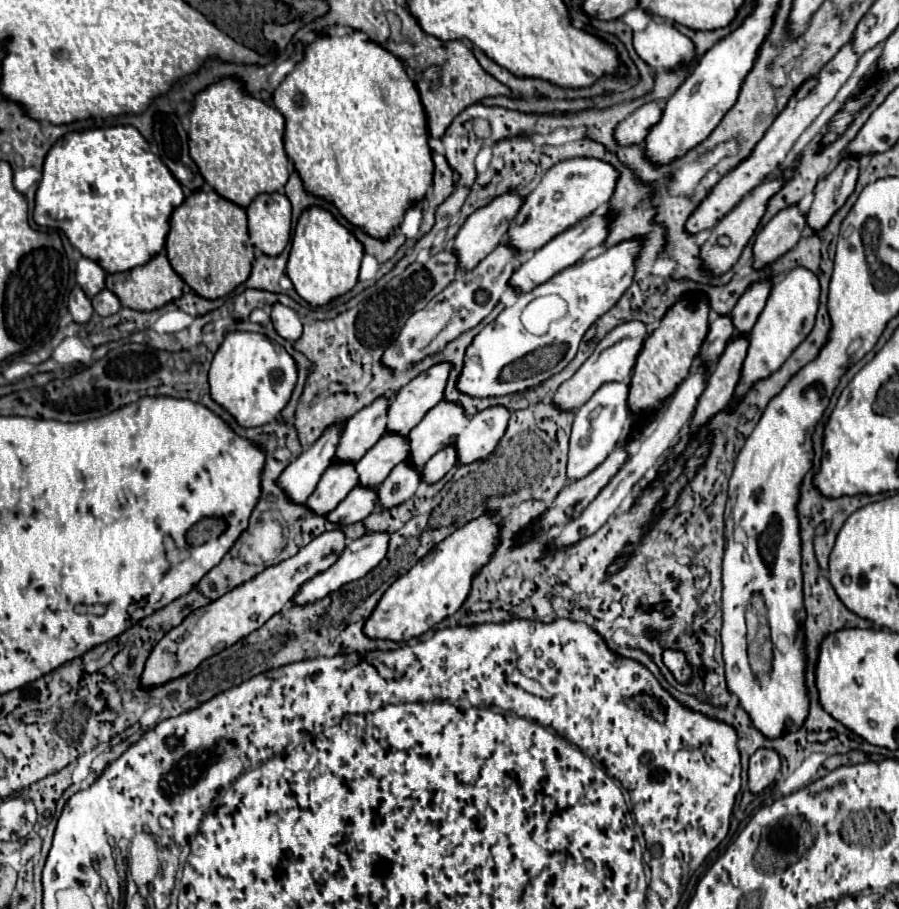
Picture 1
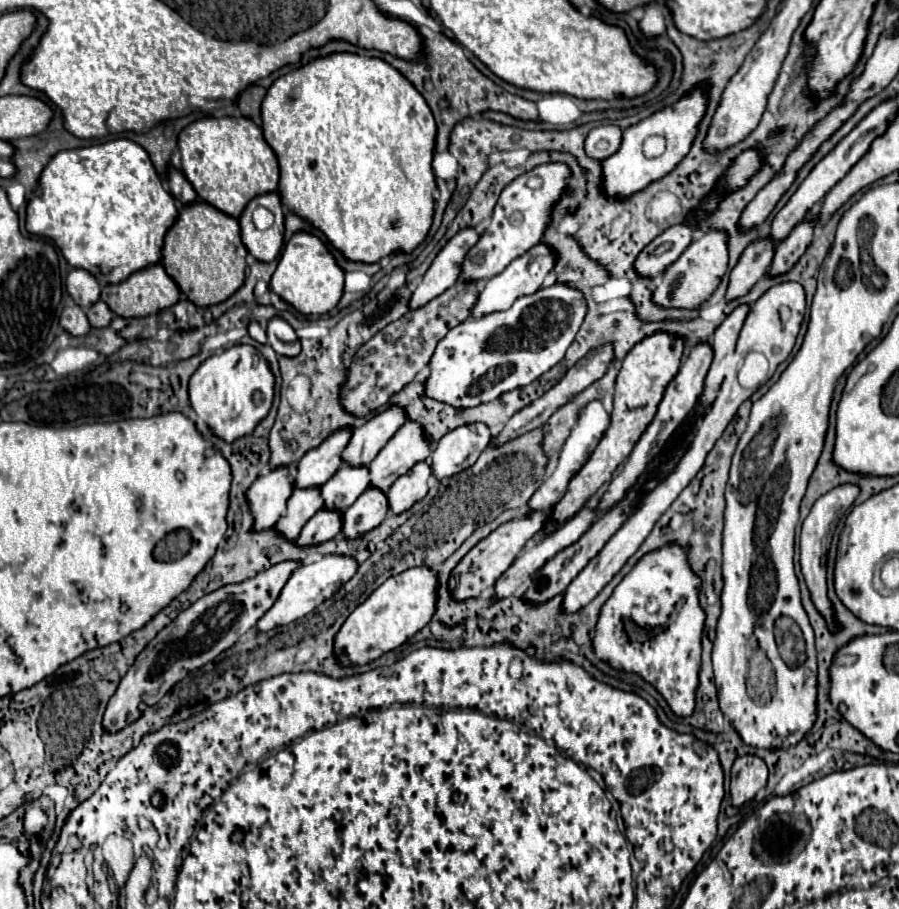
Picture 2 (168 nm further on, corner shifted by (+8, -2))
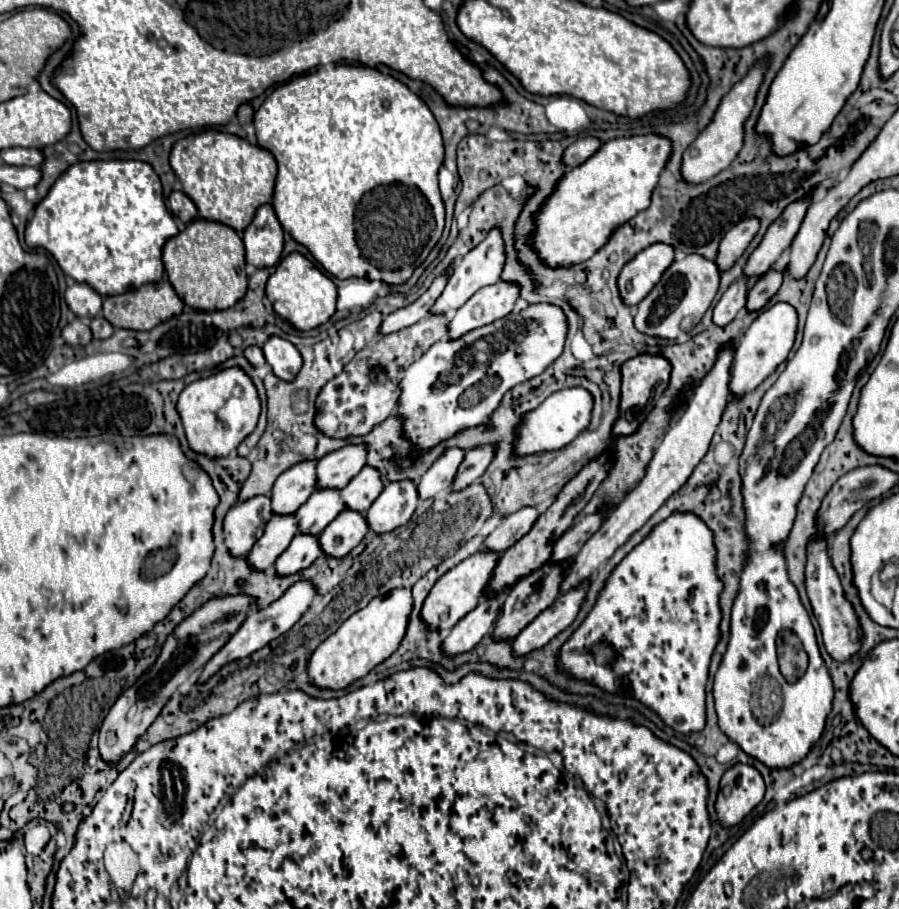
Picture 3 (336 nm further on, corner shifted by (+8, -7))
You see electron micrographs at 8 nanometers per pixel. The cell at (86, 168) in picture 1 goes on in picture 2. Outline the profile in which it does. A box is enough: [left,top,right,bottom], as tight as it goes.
[26,139,178,283]

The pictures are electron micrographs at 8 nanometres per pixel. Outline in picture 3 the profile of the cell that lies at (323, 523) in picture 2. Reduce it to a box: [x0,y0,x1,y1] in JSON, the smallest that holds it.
[276,532,322,576]

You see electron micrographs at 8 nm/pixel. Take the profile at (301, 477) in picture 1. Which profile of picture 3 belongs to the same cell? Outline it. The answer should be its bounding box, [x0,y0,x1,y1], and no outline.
[224,496,270,558]

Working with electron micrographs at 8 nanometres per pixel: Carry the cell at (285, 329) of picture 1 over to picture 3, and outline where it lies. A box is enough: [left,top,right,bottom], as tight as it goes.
[262,336,302,382]

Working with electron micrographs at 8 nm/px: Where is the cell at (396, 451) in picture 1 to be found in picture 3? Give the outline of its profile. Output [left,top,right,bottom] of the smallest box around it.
[296,490,344,536]

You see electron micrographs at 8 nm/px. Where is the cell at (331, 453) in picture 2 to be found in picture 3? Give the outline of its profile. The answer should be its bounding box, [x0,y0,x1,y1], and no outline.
[270,460,316,514]

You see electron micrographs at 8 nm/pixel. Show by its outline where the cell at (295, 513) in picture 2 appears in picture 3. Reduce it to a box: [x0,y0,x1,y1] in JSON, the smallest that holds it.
[246,516,298,572]

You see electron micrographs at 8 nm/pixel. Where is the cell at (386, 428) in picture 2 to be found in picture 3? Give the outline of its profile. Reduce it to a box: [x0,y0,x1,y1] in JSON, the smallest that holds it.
[316,446,366,488]

